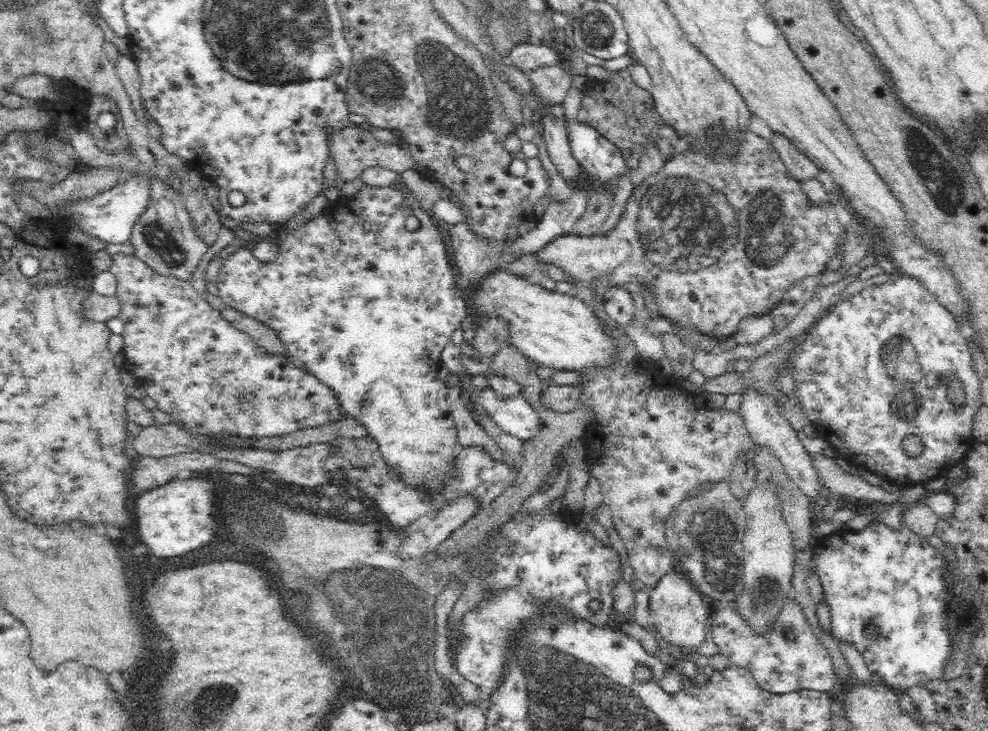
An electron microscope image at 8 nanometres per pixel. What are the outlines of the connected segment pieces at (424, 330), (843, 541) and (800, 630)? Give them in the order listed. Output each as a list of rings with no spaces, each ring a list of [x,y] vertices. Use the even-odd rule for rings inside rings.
[[[364,184],[359,193],[348,199],[342,198],[334,203],[329,203],[320,216],[314,217],[297,229],[282,230],[278,234],[279,251],[272,262],[256,260],[249,245],[243,244],[223,261],[217,277],[217,286],[219,288],[218,296],[225,305],[266,323],[268,327],[278,333],[278,337],[284,343],[284,347],[292,359],[316,376],[319,381],[330,386],[336,393],[344,416],[354,417],[366,428],[368,438],[378,443],[386,464],[404,479],[404,483],[435,493],[445,485],[454,470],[455,438],[457,437],[456,425],[454,425],[453,416],[447,405],[448,389],[446,383],[438,378],[441,354],[448,344],[452,332],[460,329],[460,324],[470,314],[470,309],[466,307],[466,302],[462,298],[461,284],[452,262],[444,227],[434,218],[434,214],[420,209],[416,203],[412,210],[404,210],[404,207],[412,207],[412,204],[408,206],[405,192],[406,189],[401,184],[393,186]],[[412,215],[416,215],[420,221],[420,227],[413,232],[408,231],[404,225],[406,218]]]
[[[880,522],[868,524],[859,531],[842,526],[836,532],[821,537],[814,542],[812,562],[816,564],[819,581],[823,588],[823,598],[825,598],[828,606],[830,606],[832,619],[831,634],[833,638],[837,640],[838,644],[840,644],[840,642],[850,642],[856,650],[864,656],[868,670],[870,670],[876,678],[881,678],[888,687],[895,690],[898,694],[907,694],[910,686],[932,686],[943,680],[943,670],[946,662],[950,660],[952,642],[954,642],[954,635],[950,633],[948,623],[946,623],[946,614],[948,614],[949,602],[952,597],[947,597],[946,584],[944,583],[944,557],[935,546],[932,546],[927,539],[920,538],[905,524],[903,524],[899,531],[890,529],[884,525],[884,523]],[[868,626],[874,626],[878,630],[878,637],[876,639],[870,639],[870,637],[868,637],[868,633],[866,633]]]
[[[787,597],[776,623],[764,635],[756,633],[742,619],[735,604],[720,604],[714,618],[710,618],[708,631],[712,632],[719,654],[730,659],[730,664],[747,668],[760,689],[774,694],[787,694],[798,690],[833,692],[839,687],[834,664],[827,648],[816,637],[803,608],[795,599]]]

